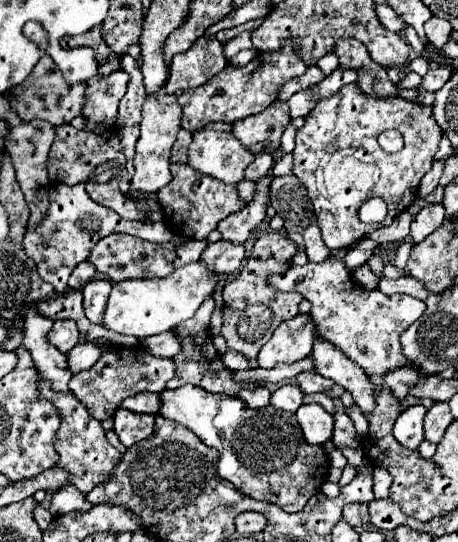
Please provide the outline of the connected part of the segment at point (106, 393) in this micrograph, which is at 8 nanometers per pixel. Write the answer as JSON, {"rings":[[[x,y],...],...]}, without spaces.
{"rings":[[[116,346],[104,352],[90,370],[84,370],[72,376],[68,388],[84,406],[88,406],[90,414],[96,420],[106,420],[114,416],[114,412],[118,410],[124,398],[140,394],[140,392],[162,392],[166,388],[166,382],[172,376],[174,376],[172,360],[156,358],[148,354],[142,346],[134,346],[134,348]]]}

